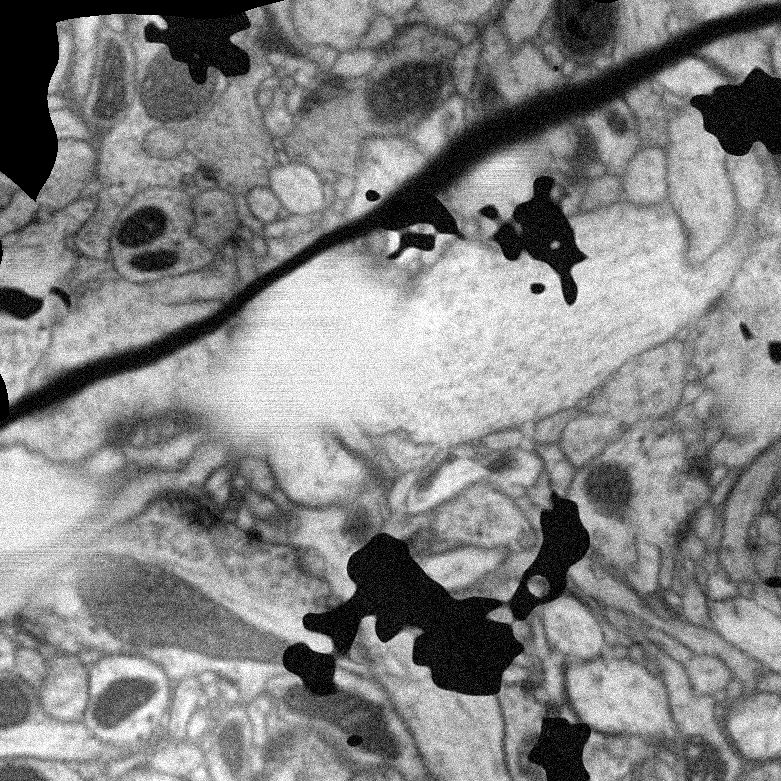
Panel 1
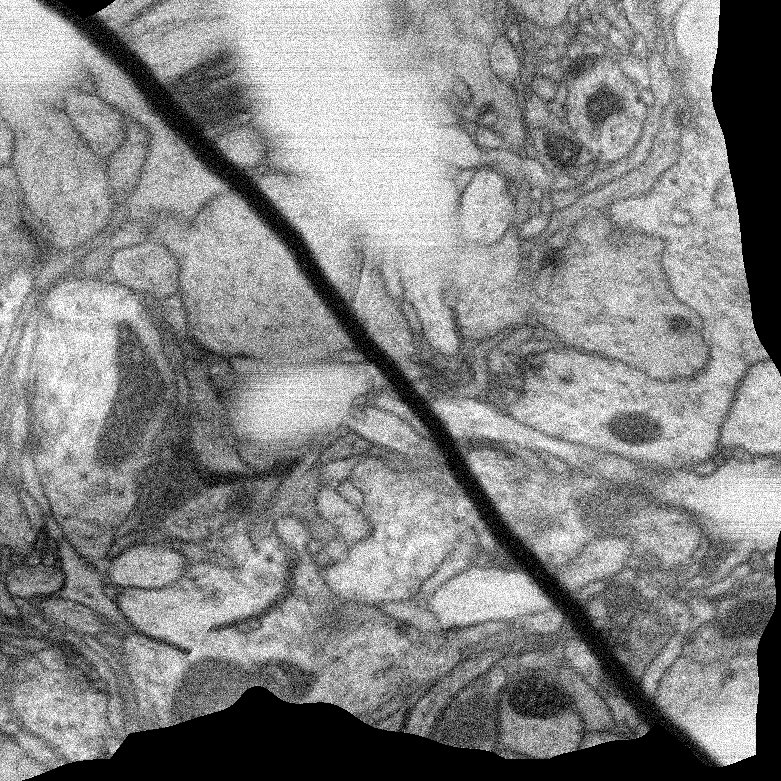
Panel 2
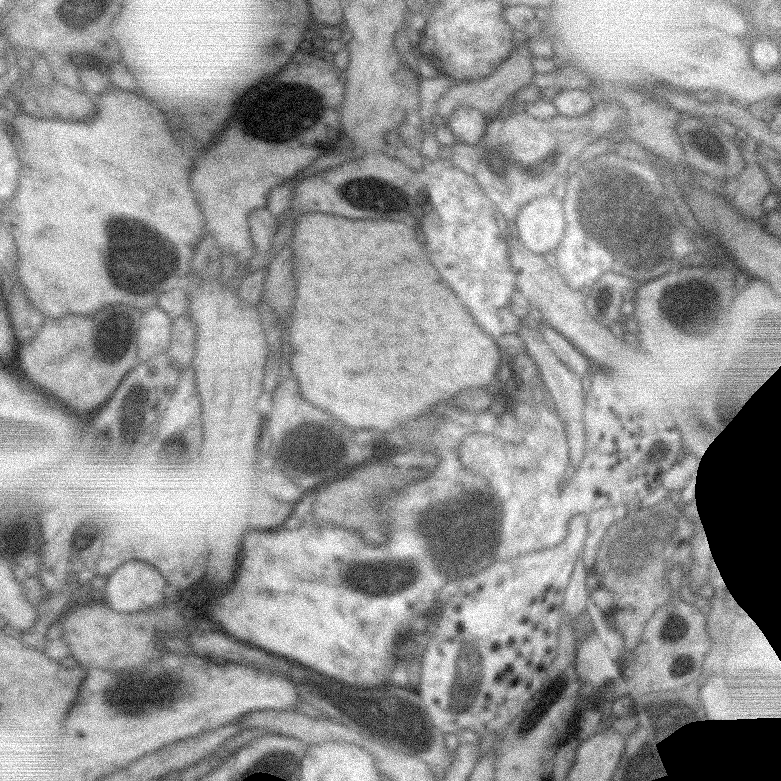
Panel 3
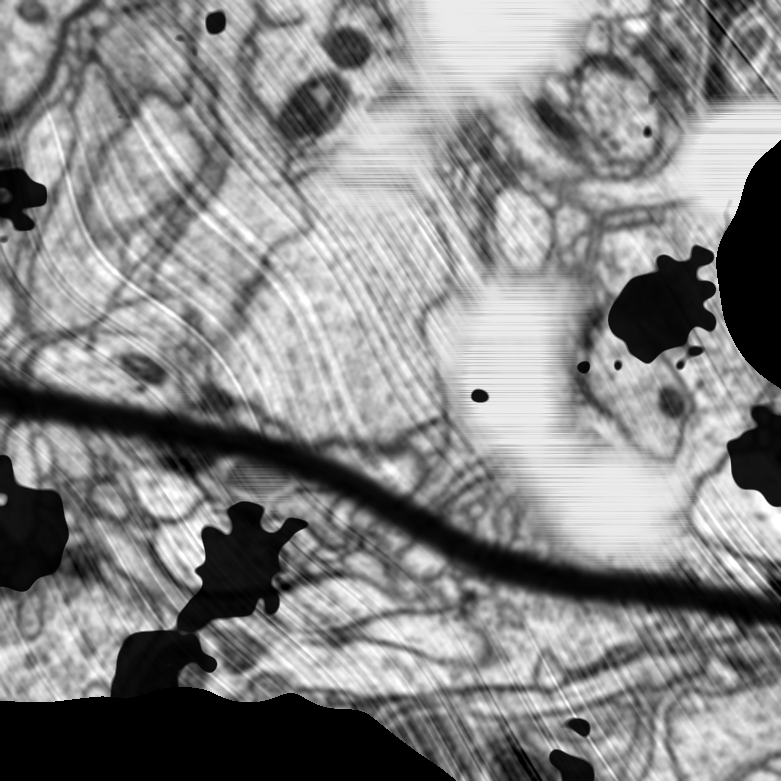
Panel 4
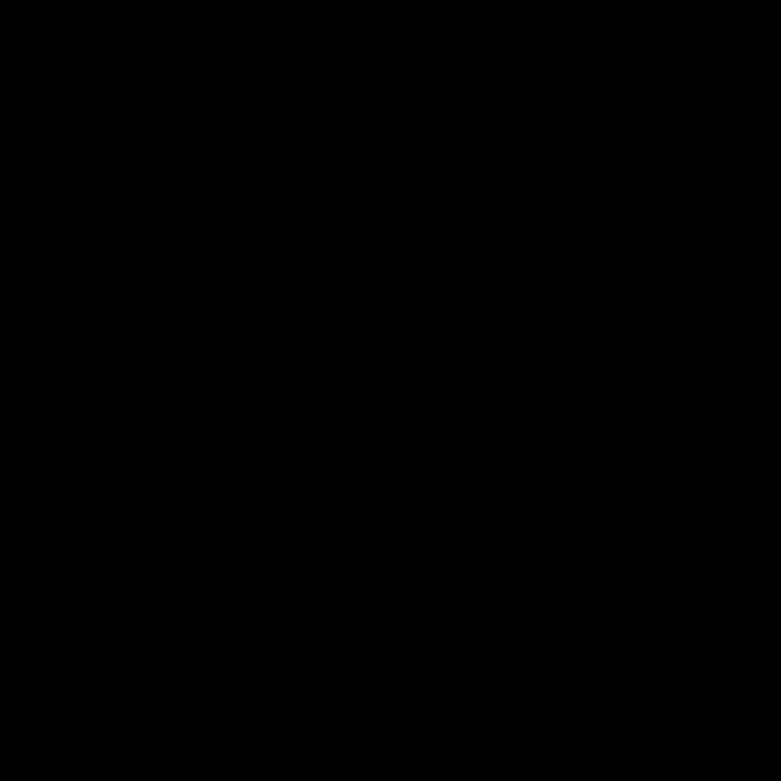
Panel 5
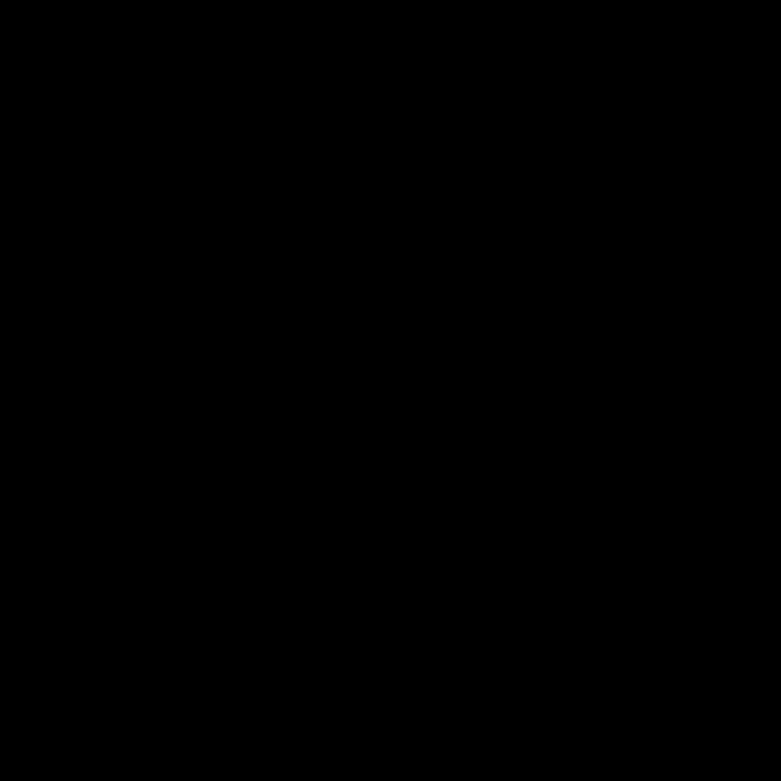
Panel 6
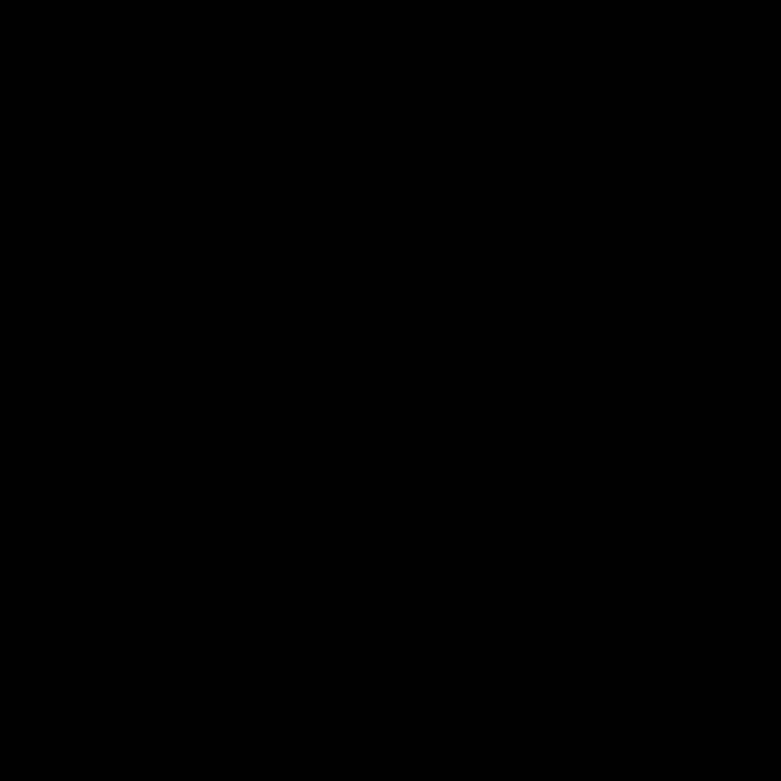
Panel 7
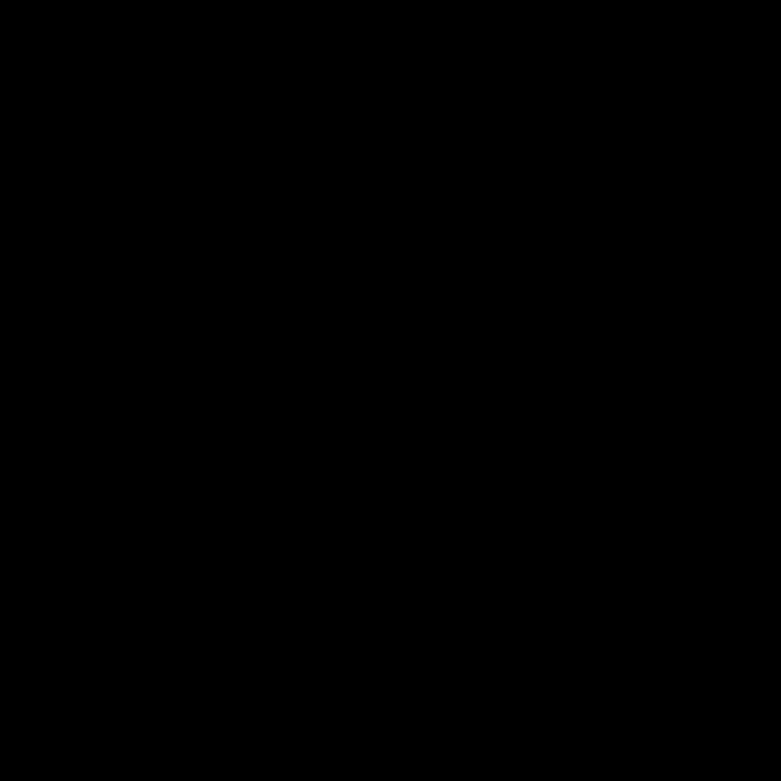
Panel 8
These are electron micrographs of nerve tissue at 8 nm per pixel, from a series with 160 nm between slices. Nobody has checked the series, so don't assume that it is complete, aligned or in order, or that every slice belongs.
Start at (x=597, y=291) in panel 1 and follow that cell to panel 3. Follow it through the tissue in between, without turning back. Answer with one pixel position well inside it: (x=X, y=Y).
(x=383, y=333)

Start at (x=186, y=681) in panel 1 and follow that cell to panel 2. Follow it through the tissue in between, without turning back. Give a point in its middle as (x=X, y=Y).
(x=605, y=557)

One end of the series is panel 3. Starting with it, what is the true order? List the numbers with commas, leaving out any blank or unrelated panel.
3, 4, 2, 1

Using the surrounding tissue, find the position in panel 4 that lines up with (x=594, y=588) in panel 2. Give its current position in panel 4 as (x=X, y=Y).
(x=602, y=620)

